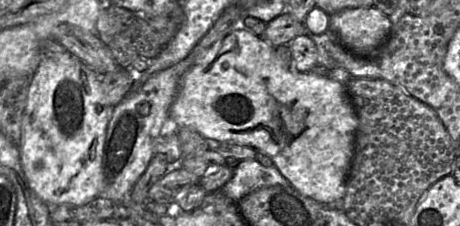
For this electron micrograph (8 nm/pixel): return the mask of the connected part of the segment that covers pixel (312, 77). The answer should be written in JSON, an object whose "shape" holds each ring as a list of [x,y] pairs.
{"shape":[[[237,27],[216,40],[184,75],[178,92],[169,110],[169,118],[174,120],[179,127],[193,128],[206,140],[218,142],[236,142],[254,148],[256,151],[267,154],[284,178],[303,196],[327,206],[335,206],[341,202],[346,191],[346,180],[351,168],[355,153],[355,132],[358,126],[358,117],[350,100],[346,85],[327,76],[310,72],[291,72],[277,60],[274,48],[262,36]]]}

